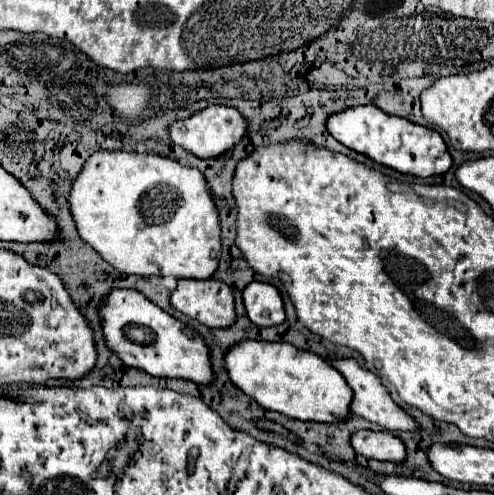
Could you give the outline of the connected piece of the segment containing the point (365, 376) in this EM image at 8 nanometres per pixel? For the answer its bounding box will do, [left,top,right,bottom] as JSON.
[334,358,420,432]

